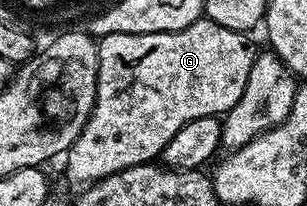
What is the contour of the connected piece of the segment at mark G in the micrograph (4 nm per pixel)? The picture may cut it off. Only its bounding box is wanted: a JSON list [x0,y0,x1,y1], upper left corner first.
[64,16,255,188]

